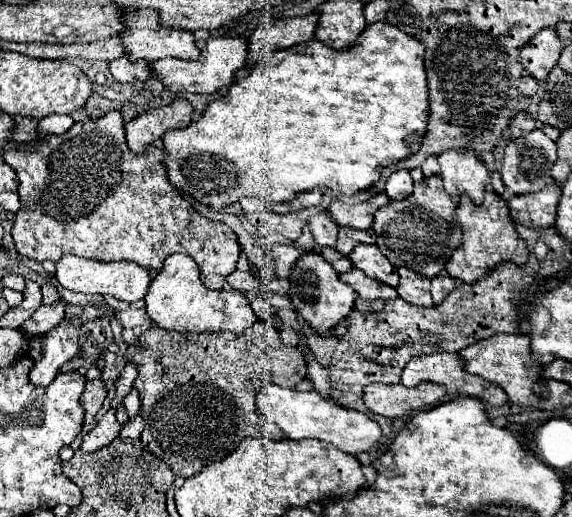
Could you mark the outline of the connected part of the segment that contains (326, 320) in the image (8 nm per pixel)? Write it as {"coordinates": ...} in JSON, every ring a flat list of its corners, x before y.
{"coordinates":[[305,252,295,262,295,266,291,268,289,284,291,284,291,290,289,290,291,304,297,312,297,316,303,318,305,324,309,324,315,330,315,334,319,334,319,336,329,336,331,330,341,320,345,320,355,306,355,298,357,298,355,290,351,290,351,286,339,282,339,274,317,252]]}

